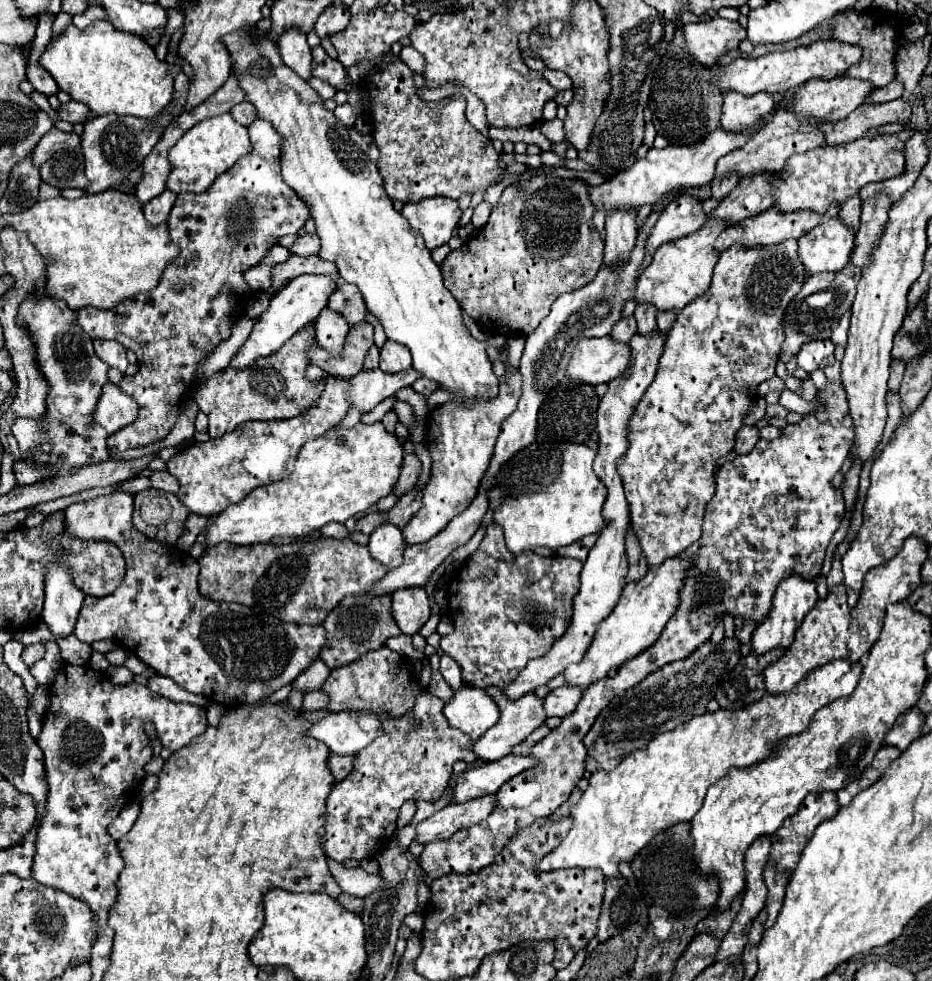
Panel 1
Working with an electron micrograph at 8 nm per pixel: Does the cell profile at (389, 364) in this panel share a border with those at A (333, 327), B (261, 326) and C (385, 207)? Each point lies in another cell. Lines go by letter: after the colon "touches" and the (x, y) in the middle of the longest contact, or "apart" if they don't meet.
A: apart
B: apart
C: touches (405, 346)

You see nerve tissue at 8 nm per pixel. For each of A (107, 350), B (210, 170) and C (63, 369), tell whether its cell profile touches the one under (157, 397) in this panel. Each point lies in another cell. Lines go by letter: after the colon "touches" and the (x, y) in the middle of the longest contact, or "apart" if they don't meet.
A: touches (111, 340)
B: touches (226, 170)
C: touches (82, 327)

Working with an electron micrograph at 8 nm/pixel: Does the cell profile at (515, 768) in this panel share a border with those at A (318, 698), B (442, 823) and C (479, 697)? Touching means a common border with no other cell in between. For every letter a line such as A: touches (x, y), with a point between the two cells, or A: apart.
A: apart
B: touches (474, 799)
C: apart

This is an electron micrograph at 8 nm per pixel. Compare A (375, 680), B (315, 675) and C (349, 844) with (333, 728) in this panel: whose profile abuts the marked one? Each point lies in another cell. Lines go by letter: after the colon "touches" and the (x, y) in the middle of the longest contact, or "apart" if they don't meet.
A: touches (353, 711)
B: apart
C: touches (376, 738)

